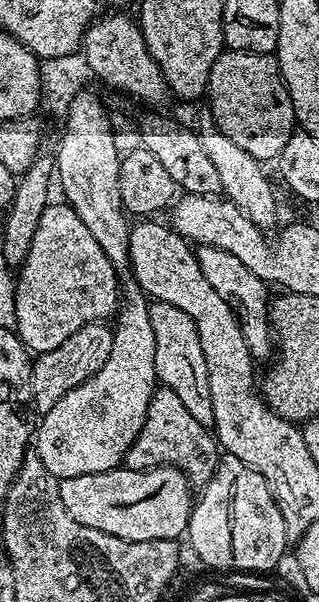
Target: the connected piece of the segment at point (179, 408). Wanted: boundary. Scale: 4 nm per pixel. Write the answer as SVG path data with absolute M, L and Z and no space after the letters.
M158 386L151 397L145 423L125 455L124 466L133 471L146 471L152 467L178 467L194 488L201 489L215 473L218 458L219 444L210 428L191 417L191 412L183 406L183 401L179 401L179 396L171 388Z

